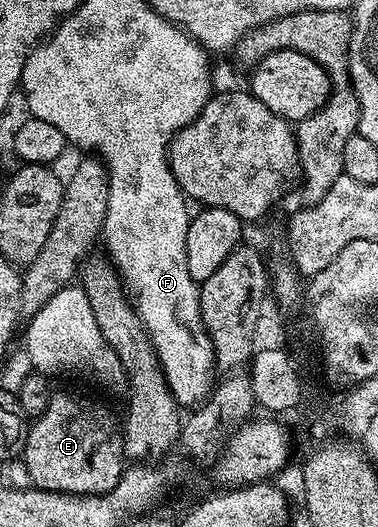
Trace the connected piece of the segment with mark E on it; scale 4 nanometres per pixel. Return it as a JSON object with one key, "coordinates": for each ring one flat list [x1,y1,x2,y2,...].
{"coordinates":[[53,393,42,416,29,425,22,455,33,487,59,494,109,494,126,469,121,423,92,398]]}

